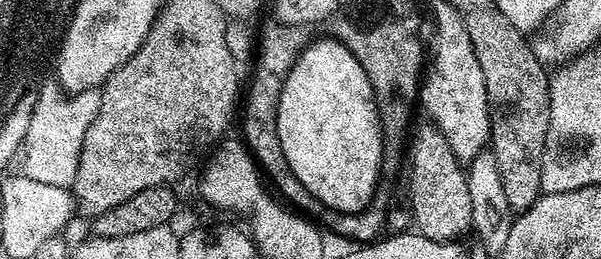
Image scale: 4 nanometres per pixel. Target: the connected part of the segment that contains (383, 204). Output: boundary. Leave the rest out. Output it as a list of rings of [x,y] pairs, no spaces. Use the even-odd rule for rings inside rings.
[[[278,21],[270,22],[259,31],[259,37],[265,40],[265,51],[255,51],[257,64],[253,67],[253,80],[249,83],[249,92],[246,95],[244,92],[243,95],[245,116],[241,119],[241,131],[245,135],[241,135],[245,146],[267,179],[267,174],[269,174],[270,181],[294,204],[289,203],[310,216],[317,215],[316,222],[326,232],[334,231],[335,234],[342,235],[345,239],[353,239],[356,235],[380,236],[382,234],[380,231],[385,227],[385,210],[389,207],[389,195],[385,189],[378,190],[368,207],[356,211],[353,215],[343,215],[340,211],[332,211],[329,207],[322,205],[318,199],[311,197],[311,193],[307,193],[307,189],[303,189],[299,177],[295,177],[295,173],[291,173],[291,165],[287,165],[287,157],[283,157],[283,145],[279,145],[279,125],[277,124],[279,97],[283,93],[283,85],[287,81],[289,70],[297,64],[297,58],[301,56],[303,48],[306,46],[307,38],[305,39],[304,35],[306,32],[300,27],[285,26]]]

